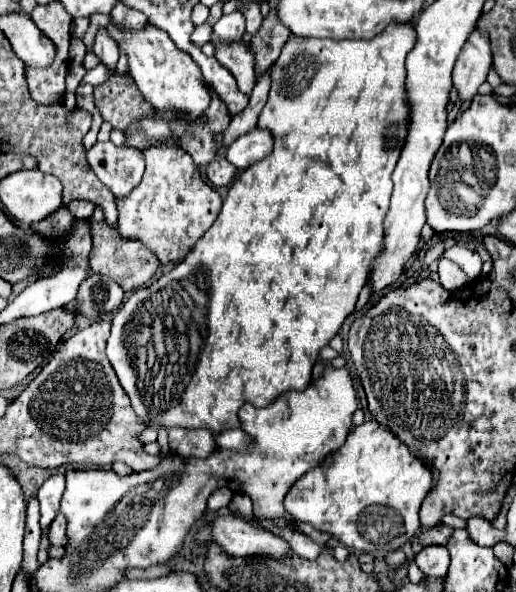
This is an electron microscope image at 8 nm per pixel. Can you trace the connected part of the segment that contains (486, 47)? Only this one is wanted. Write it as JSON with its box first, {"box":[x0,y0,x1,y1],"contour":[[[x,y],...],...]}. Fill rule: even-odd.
{"box":[452,30,492,102],"contour":[[[474,30],[462,48],[462,54],[456,60],[452,76],[454,88],[458,90],[462,102],[468,102],[478,94],[478,88],[480,84],[486,82],[490,68],[492,68],[492,52],[488,36],[484,32]]]}

